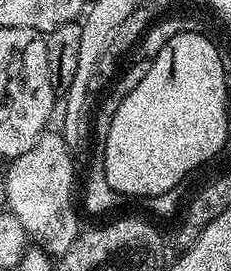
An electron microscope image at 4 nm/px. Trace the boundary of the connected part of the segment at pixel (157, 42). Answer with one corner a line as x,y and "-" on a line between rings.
168,17
165,21
159,21
149,25
148,32
140,38
138,42
140,58
113,83
112,90
105,95
104,102
96,109
96,122
92,125
92,158
88,161
88,174
84,177
84,209
92,217
100,217
103,213
110,212
119,201
122,201
121,194
116,193
114,187
110,187
110,183
106,183
106,167
104,166
106,135
110,135
110,122
114,119
114,111
118,111
122,99
126,99
126,95
130,95
130,91
134,91
134,87
138,87
138,82
150,72
150,63
156,58
158,51
162,51
162,47
166,47
166,43
174,39
174,35
190,33
194,29
188,17

